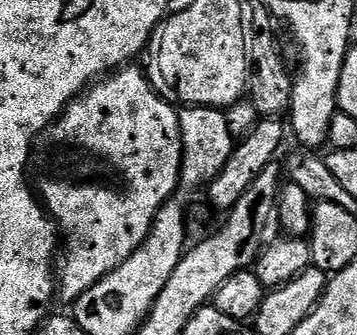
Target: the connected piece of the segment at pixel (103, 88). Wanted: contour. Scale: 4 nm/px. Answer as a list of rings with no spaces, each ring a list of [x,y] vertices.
[[[122,67],[116,72],[114,72],[112,75],[106,76],[104,79],[98,80],[96,84],[94,84],[92,87],[85,90],[84,93],[81,94],[81,96],[76,97],[69,106],[66,107],[64,111],[62,111],[60,117],[57,118],[56,121],[53,122],[53,124],[49,125],[41,132],[39,140],[36,142],[35,145],[35,156],[32,158],[31,161],[31,169],[32,172],[37,172],[37,185],[35,181],[35,189],[36,192],[39,194],[40,200],[43,202],[44,208],[47,210],[50,217],[53,218],[58,230],[63,234],[63,245],[65,248],[65,245],[69,250],[65,253],[65,266],[60,266],[59,269],[59,297],[61,300],[61,297],[63,300],[68,301],[68,303],[74,303],[79,299],[81,295],[85,291],[87,291],[88,288],[91,288],[93,284],[99,283],[101,280],[104,279],[104,277],[109,273],[115,271],[116,268],[120,267],[121,264],[125,260],[128,259],[129,256],[132,255],[133,252],[136,251],[136,249],[144,243],[145,240],[148,239],[149,232],[152,230],[153,220],[156,218],[157,213],[160,211],[160,208],[163,207],[165,203],[168,202],[168,199],[177,189],[177,182],[180,179],[180,173],[181,173],[181,131],[180,131],[180,119],[178,117],[178,110],[176,108],[172,109],[171,106],[168,105],[167,102],[164,101],[163,98],[160,97],[159,94],[156,93],[155,90],[152,89],[151,86],[149,86],[149,81],[147,78],[144,77],[143,74],[140,73],[139,70],[133,69],[137,67]]]

